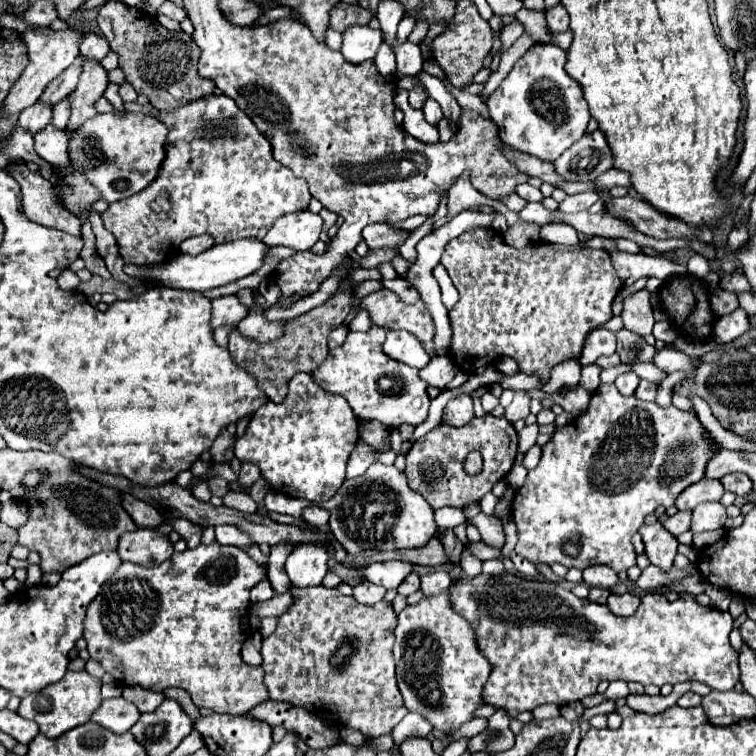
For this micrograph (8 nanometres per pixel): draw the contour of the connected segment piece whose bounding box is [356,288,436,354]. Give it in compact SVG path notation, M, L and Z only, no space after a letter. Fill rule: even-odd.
M382 288L370 296L366 296L356 310L368 310L370 320L388 330L408 330L418 336L418 340L424 344L424 348L432 354L434 350L434 324L428 316L428 308L422 300L418 300L414 306L404 304L394 292Z

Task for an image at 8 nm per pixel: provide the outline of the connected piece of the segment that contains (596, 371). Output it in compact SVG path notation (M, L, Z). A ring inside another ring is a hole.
M590 364L590 366L584 366L582 368L582 378L580 378L580 384L588 390L596 390L598 384L600 384L600 368Z

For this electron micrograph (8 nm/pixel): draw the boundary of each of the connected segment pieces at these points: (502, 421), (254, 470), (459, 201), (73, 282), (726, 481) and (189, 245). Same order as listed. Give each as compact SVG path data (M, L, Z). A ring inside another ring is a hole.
M482 416L474 418L470 424L462 428L454 428L448 424L438 424L434 430L430 430L426 436L416 440L406 454L406 478L408 486L422 494L428 504L438 510L442 506L454 506L454 508L464 508L466 504L480 500L486 492L492 490L494 482L504 478L514 462L518 448L518 436L514 426L506 418L496 418L496 416ZM470 450L482 452L484 458L484 468L476 476L468 476L462 470L462 460Z
M244 462L244 464L242 464L242 470L240 470L240 476L238 476L238 484L240 484L242 488L250 488L250 486L256 482L256 478L260 478L258 466L254 466L254 464L250 464L250 462Z
M465 171L448 190L446 218L450 220L460 212L480 205L494 207L496 212L503 215L508 214L508 208L502 202L492 200L476 190L470 182L470 173Z
M70 268L62 270L60 276L58 276L58 286L60 286L62 290L74 290L74 288L78 286L78 282L80 282L80 278L78 278Z
M728 474L728 476L722 476L722 484L726 490L738 494L738 496L744 496L752 490L752 480L744 474Z
M196 236L196 238L184 240L184 244L180 244L180 250L182 250L184 254L196 256L196 254L208 250L210 246L214 246L214 238L212 238L212 236Z

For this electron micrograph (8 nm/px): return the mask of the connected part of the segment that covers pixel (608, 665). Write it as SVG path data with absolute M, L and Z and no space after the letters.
M480 574L476 578L462 578L458 584L454 584L450 588L450 600L452 600L452 606L458 614L462 614L470 624L472 628L476 630L478 634L478 640L480 640L480 648L482 652L488 656L490 664L492 664L492 672L490 672L490 678L488 682L484 684L484 702L486 704L494 704L498 708L506 708L510 718L516 718L518 712L522 710L532 710L536 708L538 704L556 704L556 706L566 706L570 702L578 702L590 694L596 694L596 688L602 680L624 680L624 682L630 682L630 680L636 680L640 684L656 684L656 686L662 686L662 684L676 684L676 682L686 682L686 680L694 680L694 682L702 682L702 684L708 684L712 690L732 690L738 682L740 682L740 668L738 668L738 652L732 648L728 636L732 632L732 616L730 612L720 612L712 606L700 606L696 604L696 600L692 596L680 596L678 600L666 600L660 592L650 592L646 594L642 600L640 600L640 606L638 610L634 612L634 616L616 616L610 612L610 608L606 604L594 604L590 600L582 600L578 596L574 596L568 588L562 588L560 584L554 584L554 582L546 582L546 580L528 580L528 578L522 578L522 576L514 576L514 574L500 574L500 576L486 576L486 574Z

